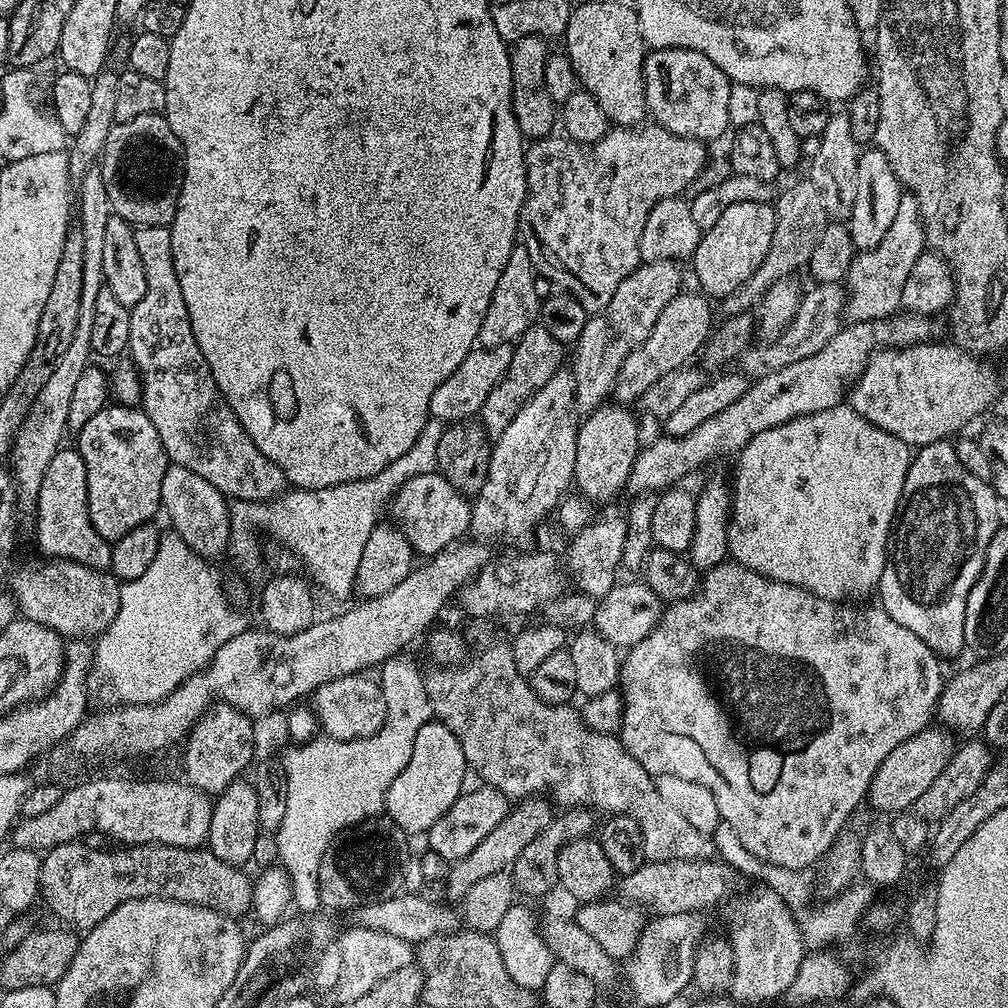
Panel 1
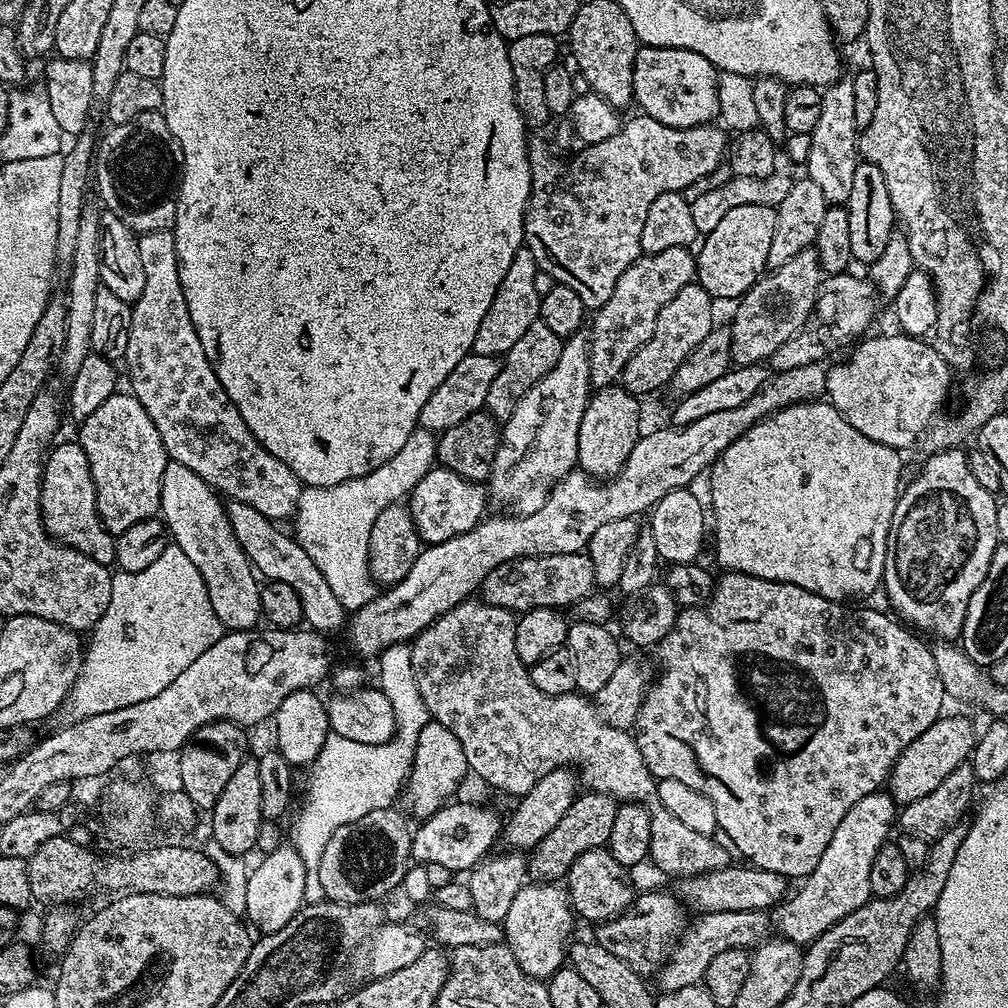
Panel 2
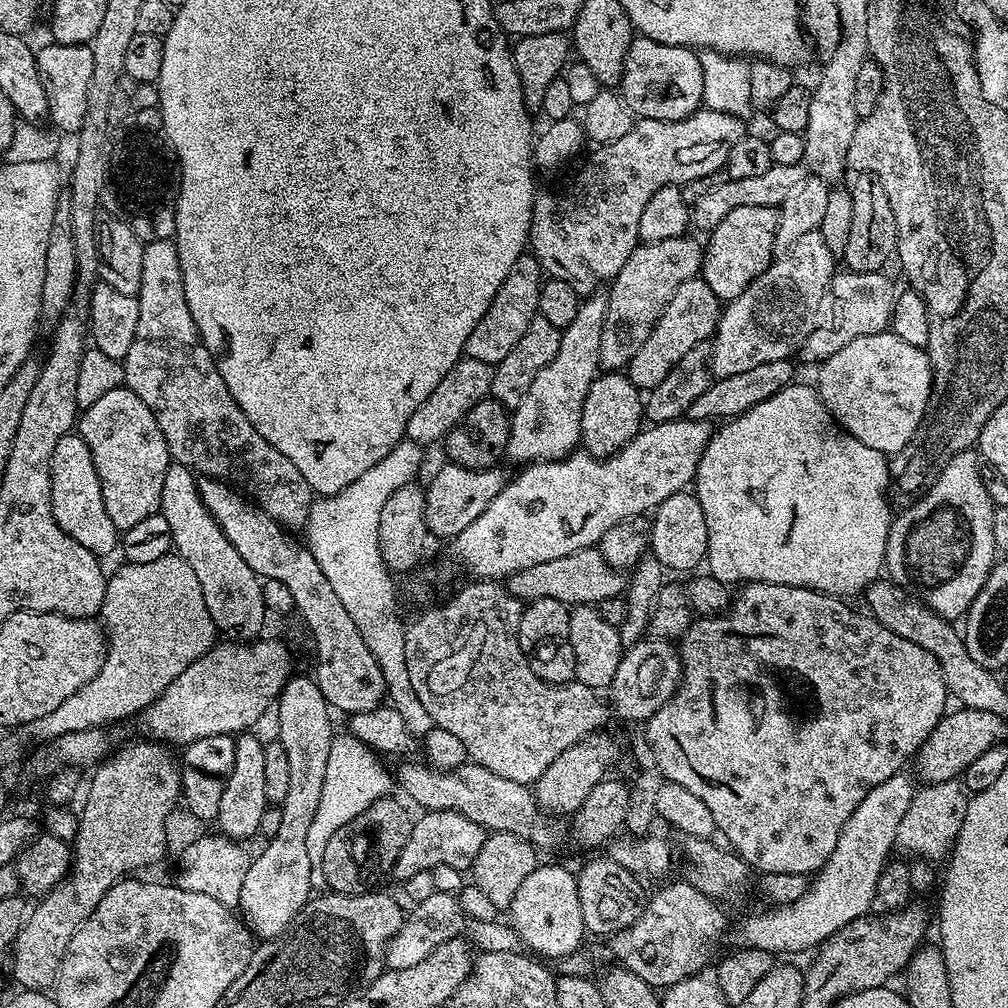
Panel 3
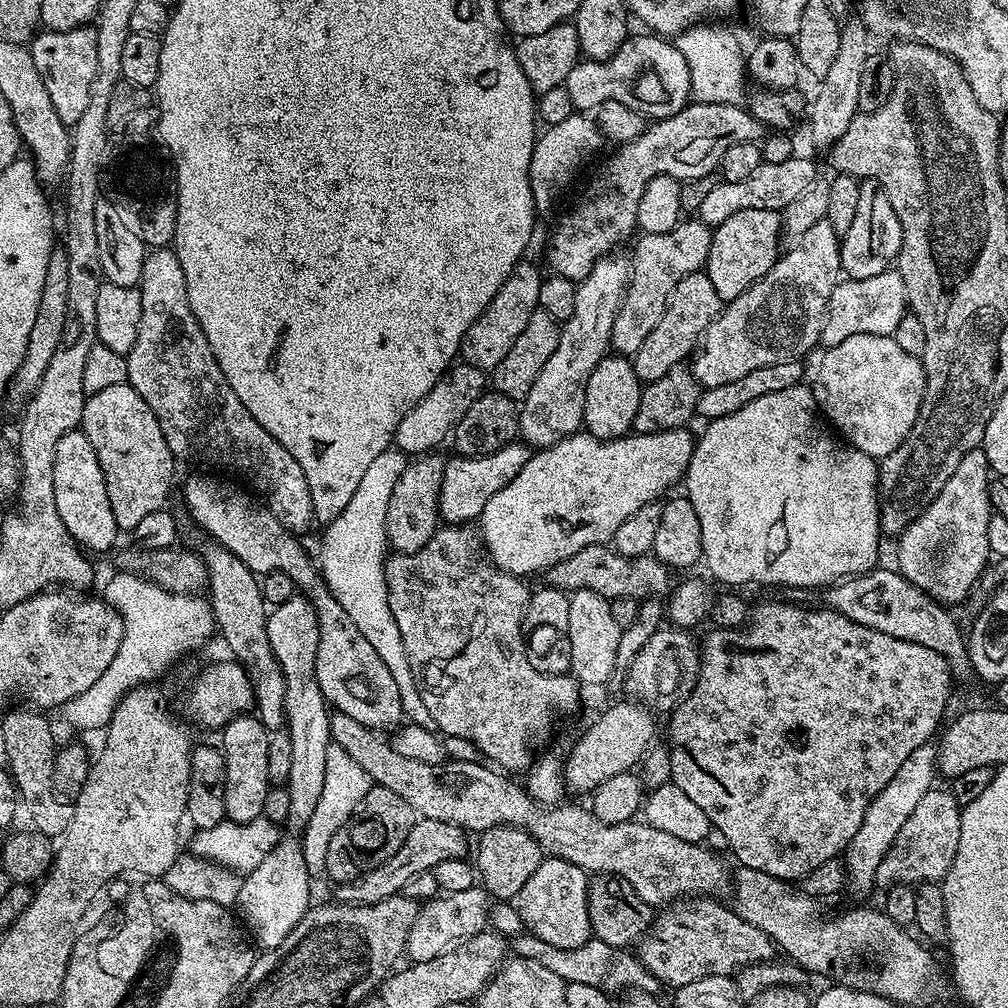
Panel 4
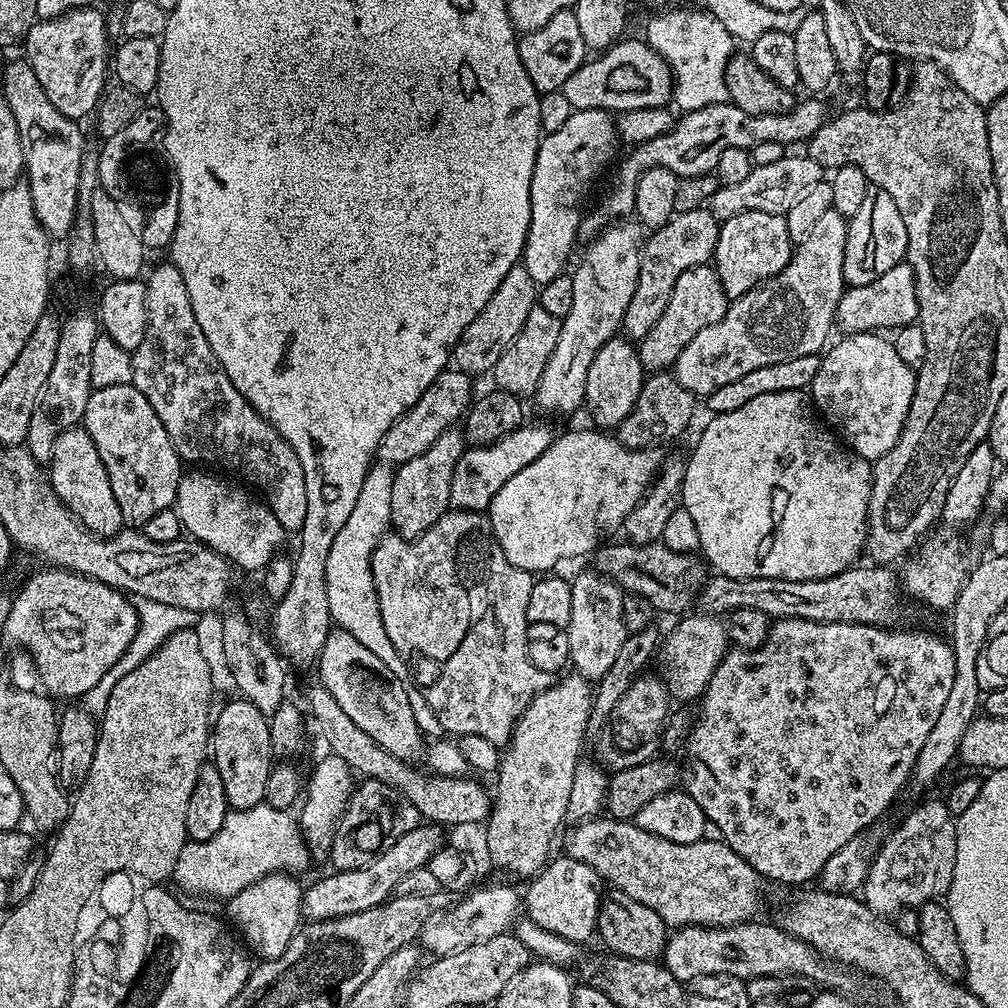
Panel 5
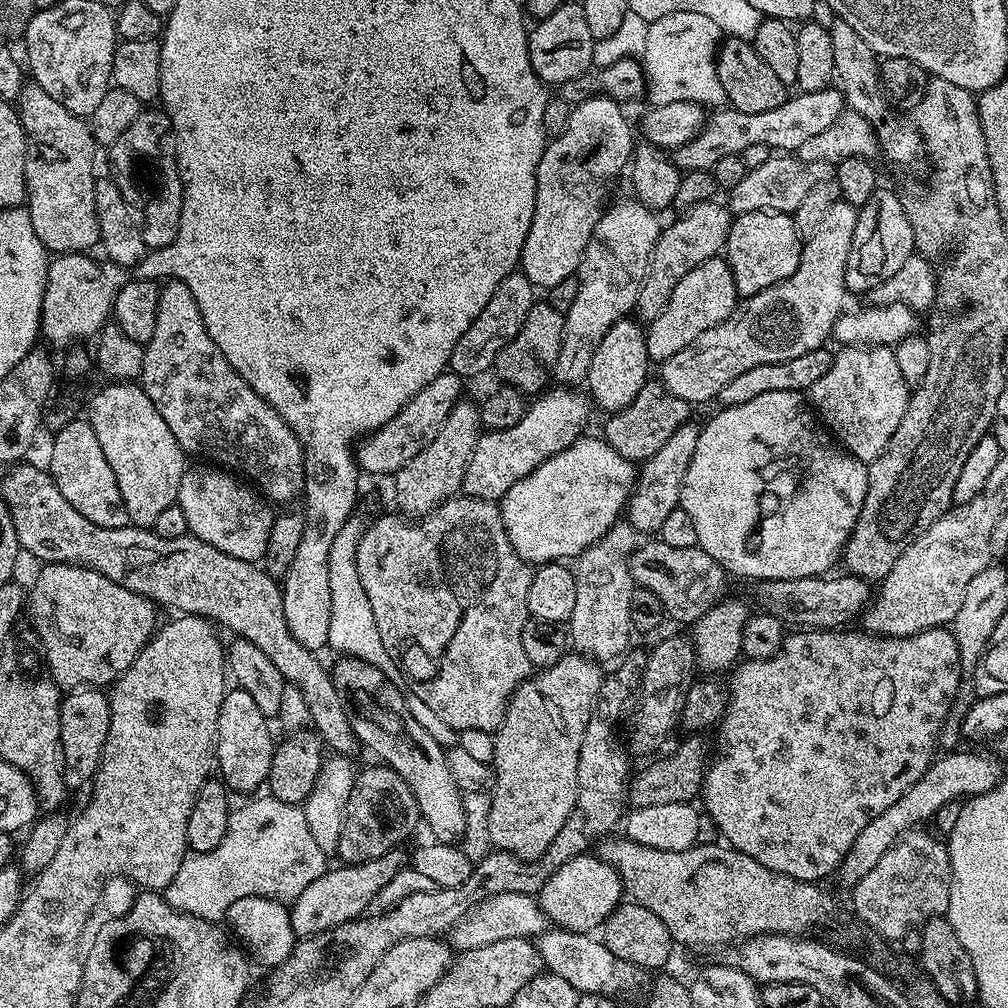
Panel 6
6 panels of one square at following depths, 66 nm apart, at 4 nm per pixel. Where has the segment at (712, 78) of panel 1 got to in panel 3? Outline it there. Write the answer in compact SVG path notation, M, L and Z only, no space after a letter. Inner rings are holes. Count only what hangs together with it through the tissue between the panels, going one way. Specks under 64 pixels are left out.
M635 37L623 64L620 93L621 99L639 119L681 121L699 111L703 103L703 70L699 55L690 48Z

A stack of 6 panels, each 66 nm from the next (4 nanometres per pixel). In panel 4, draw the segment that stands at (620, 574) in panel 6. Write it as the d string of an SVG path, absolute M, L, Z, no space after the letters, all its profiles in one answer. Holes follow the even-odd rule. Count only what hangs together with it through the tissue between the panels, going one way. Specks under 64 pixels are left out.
M583 588L570 596L570 622L567 626L570 638L571 675L580 681L581 685L608 684L613 672L617 671L618 638L620 637L618 622L614 622L612 601L602 594L594 594L594 590Z

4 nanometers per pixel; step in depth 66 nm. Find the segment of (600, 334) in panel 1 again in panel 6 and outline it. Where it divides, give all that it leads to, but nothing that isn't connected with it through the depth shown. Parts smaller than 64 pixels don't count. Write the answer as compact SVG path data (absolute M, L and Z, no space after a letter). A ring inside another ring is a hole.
M713 198L706 202L698 202L698 206L694 206L689 212L677 215L675 217L677 220L669 228L667 225L661 231L658 242L650 254L650 262L646 270L646 278L642 282L642 290L638 290L638 302L634 312L641 321L651 322L654 318L658 318L658 314L662 314L662 310L666 310L666 306L670 302L670 294L674 294L674 286L678 286L678 282L682 282L684 275L690 274L690 270L694 270L694 266L706 262L706 258L714 258L725 251L734 216L721 201L721 205L718 201L719 199Z

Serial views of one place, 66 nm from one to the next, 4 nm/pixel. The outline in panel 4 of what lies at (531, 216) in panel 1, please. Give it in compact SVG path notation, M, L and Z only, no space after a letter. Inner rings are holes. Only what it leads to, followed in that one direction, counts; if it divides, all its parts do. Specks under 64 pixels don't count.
M689 102L673 117L657 119L645 127L638 138L619 145L616 153L597 170L592 181L584 188L580 201L561 218L548 240L548 264L557 276L565 276L574 281L581 281L590 274L592 267L604 256L613 255L619 244L633 239L632 232L637 231L636 215L638 201L646 190L648 183L659 176L673 176L681 182L702 178L706 174L717 171L722 154L734 146L734 142L757 142L765 135L766 128L749 114L747 107L741 105L708 105Z

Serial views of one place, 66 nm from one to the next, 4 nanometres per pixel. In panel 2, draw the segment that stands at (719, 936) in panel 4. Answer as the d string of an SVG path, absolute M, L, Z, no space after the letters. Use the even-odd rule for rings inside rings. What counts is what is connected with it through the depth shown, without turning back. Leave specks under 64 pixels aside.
M671 891L644 892L635 897L634 903L628 911L612 920L606 920L595 925L596 943L606 946L610 954L622 958L634 971L642 977L659 973L668 963L672 955L672 946L680 938L680 933L686 927L686 909Z

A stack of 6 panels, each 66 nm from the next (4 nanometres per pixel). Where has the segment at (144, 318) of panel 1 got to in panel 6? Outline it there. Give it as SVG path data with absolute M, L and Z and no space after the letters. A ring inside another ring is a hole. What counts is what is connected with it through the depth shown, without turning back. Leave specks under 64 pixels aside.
M168 278L160 284L158 318L154 321L154 338L150 338L148 343L144 345L142 370L138 377L138 383L140 387L144 389L145 394L150 398L150 402L154 402L158 414L162 414L166 426L170 426L170 434L174 434L174 438L178 438L178 446L184 449L189 457L205 456L205 458L203 458L205 461L211 462L213 465L219 466L235 474L237 477L243 478L249 485L255 486L260 495L271 501L273 505L279 506L279 504L284 504L280 506L288 506L291 505L288 504L291 500L297 499L299 501L301 499L304 491L306 461L300 439L292 433L288 423L278 414L278 410L274 410L274 406L267 404L266 401L236 373L234 366L230 366L230 362L226 362L222 350L218 350L218 346L214 346L214 338L210 338L210 334L206 330L206 322L198 310L198 302L194 302L194 294L190 294L188 287L180 280Z

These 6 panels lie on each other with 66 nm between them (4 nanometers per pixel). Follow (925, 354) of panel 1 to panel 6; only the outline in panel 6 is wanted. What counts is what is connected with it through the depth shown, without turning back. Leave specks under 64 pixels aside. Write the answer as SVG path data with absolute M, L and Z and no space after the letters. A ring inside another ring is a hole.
M844 346L839 351L833 355L830 370L826 370L826 374L822 374L810 389L810 404L823 427L838 438L850 455L871 462L886 450L890 438L894 438L894 430L898 430L898 422L902 422L902 414L906 414L910 386L906 378L902 378L902 370L898 370L898 358L891 347Z

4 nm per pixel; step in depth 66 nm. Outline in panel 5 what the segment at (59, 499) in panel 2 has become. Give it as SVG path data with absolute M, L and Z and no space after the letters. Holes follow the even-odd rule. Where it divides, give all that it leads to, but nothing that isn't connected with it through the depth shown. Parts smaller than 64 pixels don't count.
M73 426L60 431L54 442L47 473L58 498L82 522L82 526L99 536L114 536L125 527L114 490L110 490L106 466L102 466L102 458L98 458L98 450L94 447L94 438L90 438L85 428Z

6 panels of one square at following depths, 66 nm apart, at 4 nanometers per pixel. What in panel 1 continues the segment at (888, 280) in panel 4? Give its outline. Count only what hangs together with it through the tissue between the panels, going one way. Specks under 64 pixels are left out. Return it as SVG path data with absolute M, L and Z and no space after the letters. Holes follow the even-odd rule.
M813 283L812 289L805 291L800 298L798 314L792 319L792 325L780 336L769 339L767 342L749 346L738 357L739 371L749 378L774 374L774 370L783 370L793 362L802 362L802 358L810 358L810 354L818 354L822 346L830 342L840 333L846 320L844 301L846 292L840 284Z

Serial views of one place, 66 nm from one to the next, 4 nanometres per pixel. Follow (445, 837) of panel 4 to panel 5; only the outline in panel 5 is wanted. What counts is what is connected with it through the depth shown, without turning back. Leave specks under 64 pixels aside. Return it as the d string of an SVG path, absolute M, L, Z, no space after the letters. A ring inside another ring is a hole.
M421 822L417 828L402 834L390 850L386 850L370 866L358 870L329 871L329 876L316 880L305 887L302 892L302 912L309 921L333 920L346 914L358 914L384 903L399 889L402 878L413 870L427 868L436 851L442 847L441 829L431 822Z

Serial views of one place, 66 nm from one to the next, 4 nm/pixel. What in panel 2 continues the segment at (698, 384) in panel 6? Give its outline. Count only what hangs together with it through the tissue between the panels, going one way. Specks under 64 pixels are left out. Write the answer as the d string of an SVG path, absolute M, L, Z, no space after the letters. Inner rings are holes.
M815 247L802 250L790 258L781 268L773 268L767 274L756 281L756 285L741 296L735 305L736 317L730 321L732 329L732 361L733 365L758 364L767 361L782 346L782 342L790 342L804 328L805 324L812 319L812 313L816 311L816 299L820 297L822 287L822 273L818 254Z

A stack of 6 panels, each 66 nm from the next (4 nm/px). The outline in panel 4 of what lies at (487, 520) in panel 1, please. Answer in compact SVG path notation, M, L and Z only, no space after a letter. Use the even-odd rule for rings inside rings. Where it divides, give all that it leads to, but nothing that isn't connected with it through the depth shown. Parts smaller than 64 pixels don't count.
M613 254L604 256L586 274L584 280L579 281L576 286L577 300L574 301L574 314L570 314L568 320L563 321L558 338L558 346L554 354L542 366L542 374L530 386L530 394L522 402L520 408L520 431L519 439L533 449L548 448L558 443L562 438L573 436L581 431L584 423L584 407L586 406L586 382L590 382L590 374L594 374L594 366L602 362L609 355L612 343L612 330L614 318L620 309L620 303L624 301L624 295L628 289L628 273L630 271L630 260L627 255Z

